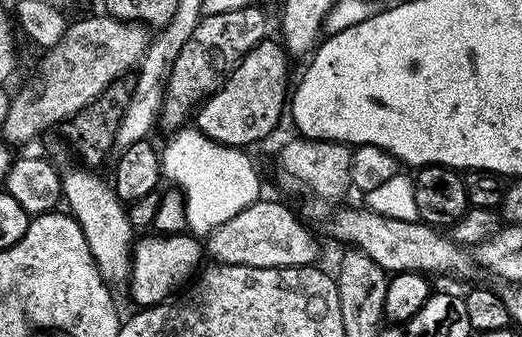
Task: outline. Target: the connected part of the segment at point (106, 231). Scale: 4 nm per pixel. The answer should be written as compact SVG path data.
M76 165L70 171L61 171L61 194L63 203L71 212L77 224L83 229L83 237L87 237L87 245L91 245L91 257L95 257L95 265L106 283L124 284L131 266L135 228L129 220L126 204L113 191L108 182L97 176L98 172Z

